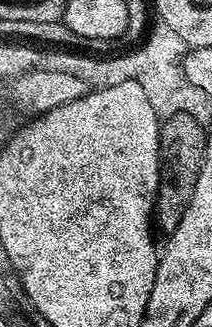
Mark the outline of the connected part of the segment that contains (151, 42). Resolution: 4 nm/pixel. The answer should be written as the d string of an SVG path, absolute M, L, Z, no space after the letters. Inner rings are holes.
M156 19L146 38L133 50L125 55L111 58L97 58L95 56L81 56L71 54L72 51L64 51L61 69L65 74L80 78L87 88L104 89L106 86L117 86L118 83L137 81L142 90L148 95L149 104L161 118L171 116L182 109L183 104L183 74L182 59L185 45L180 35L167 30L165 22ZM138 48L138 49L137 49Z

